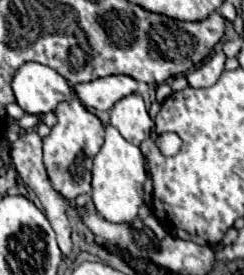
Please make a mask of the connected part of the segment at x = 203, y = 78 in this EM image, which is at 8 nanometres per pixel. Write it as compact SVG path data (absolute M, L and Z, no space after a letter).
M215 50L195 72L187 72L187 82L191 88L209 88L213 86L225 66L225 54L221 50Z

